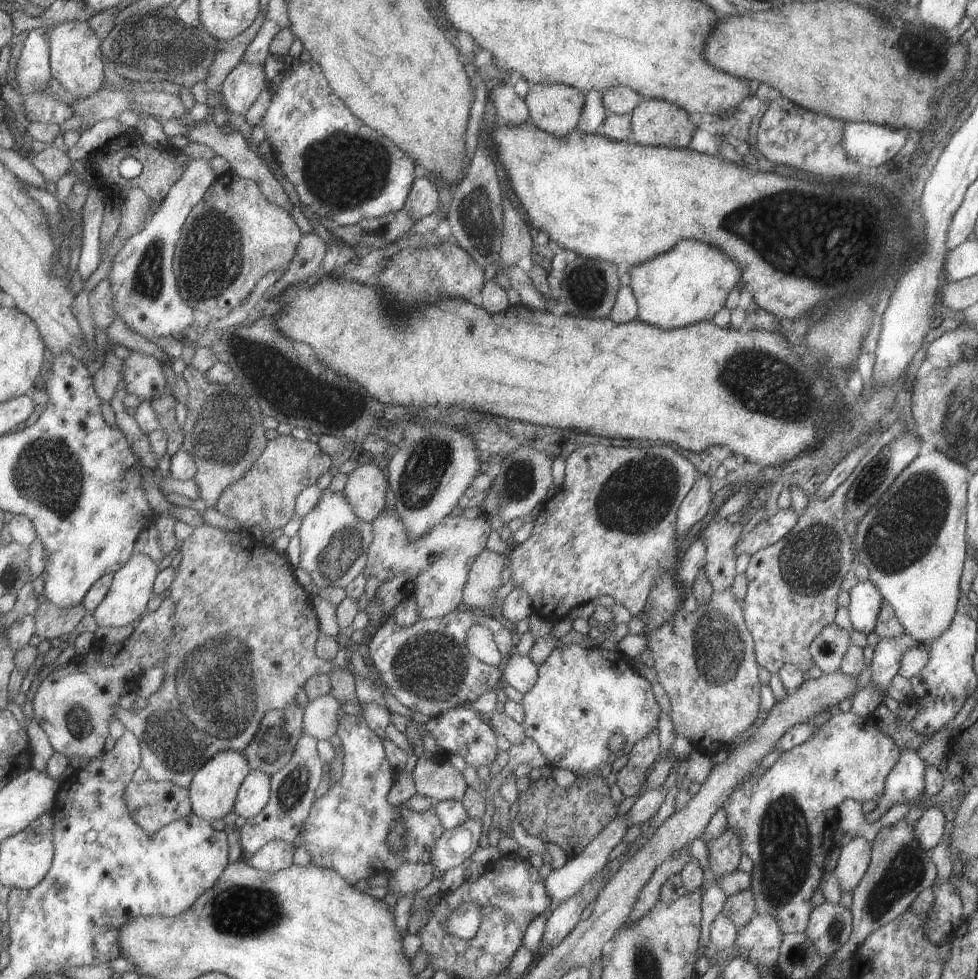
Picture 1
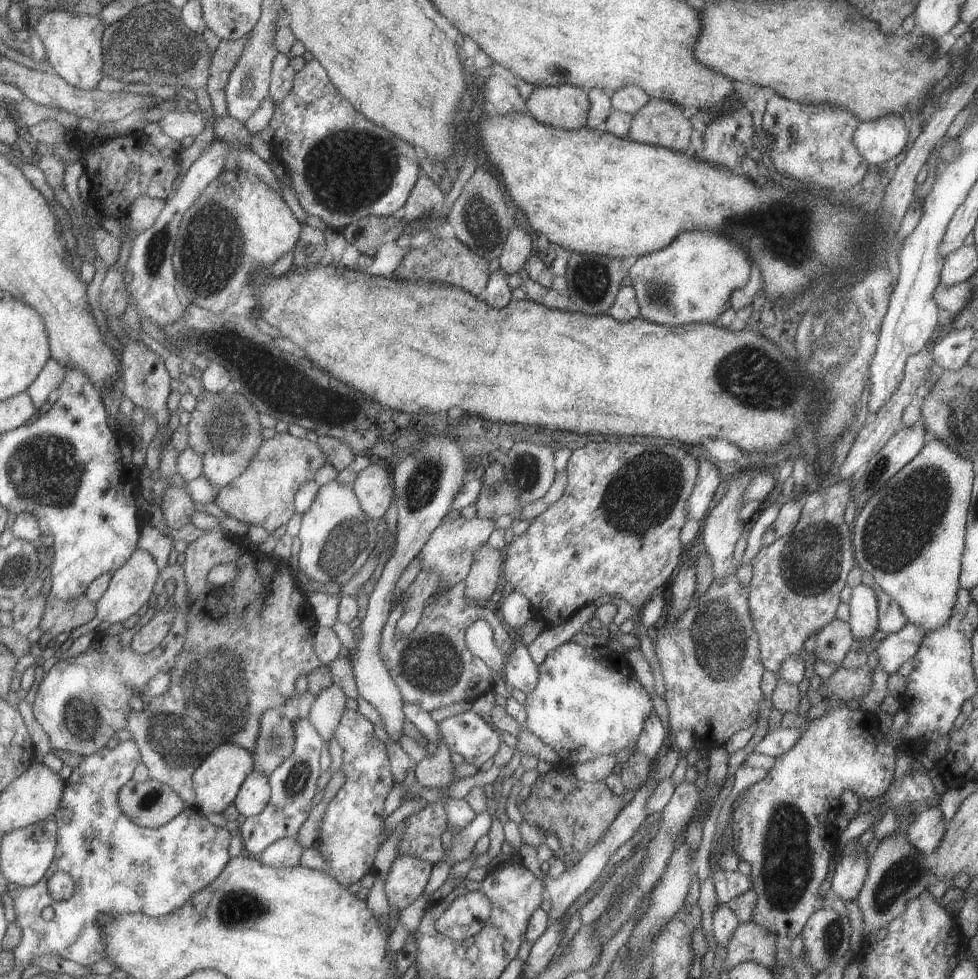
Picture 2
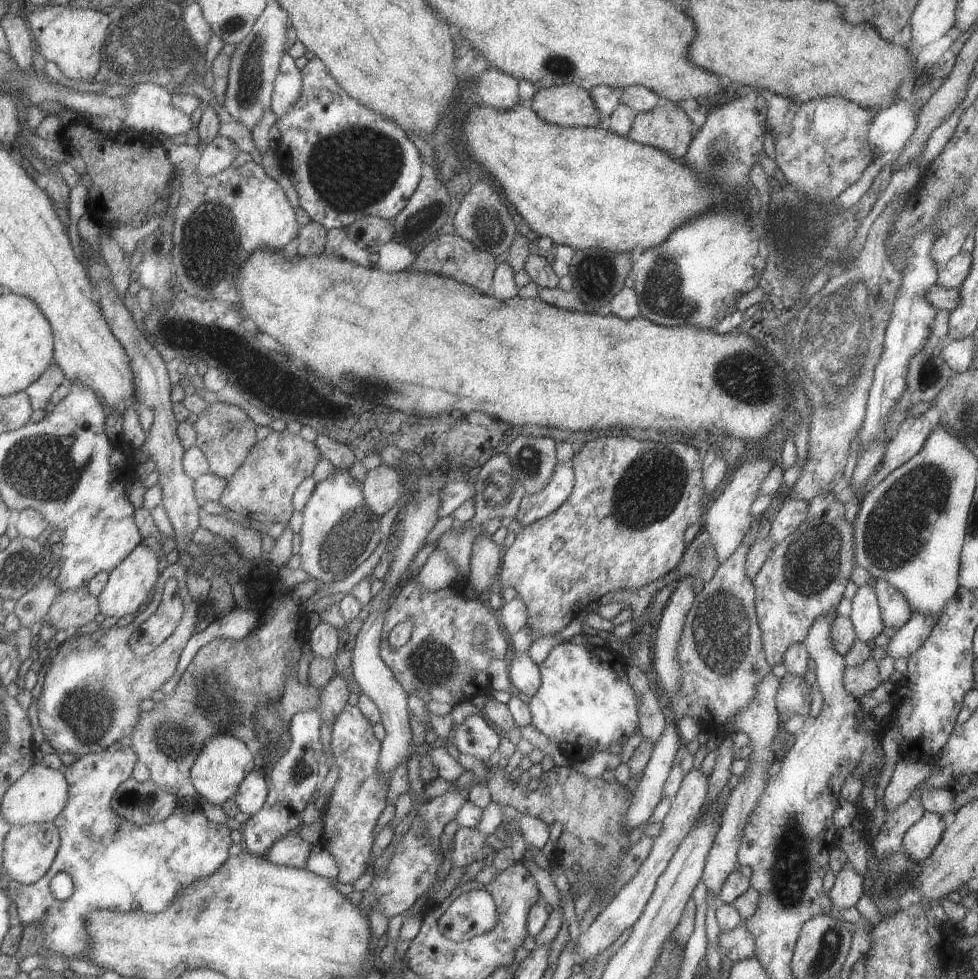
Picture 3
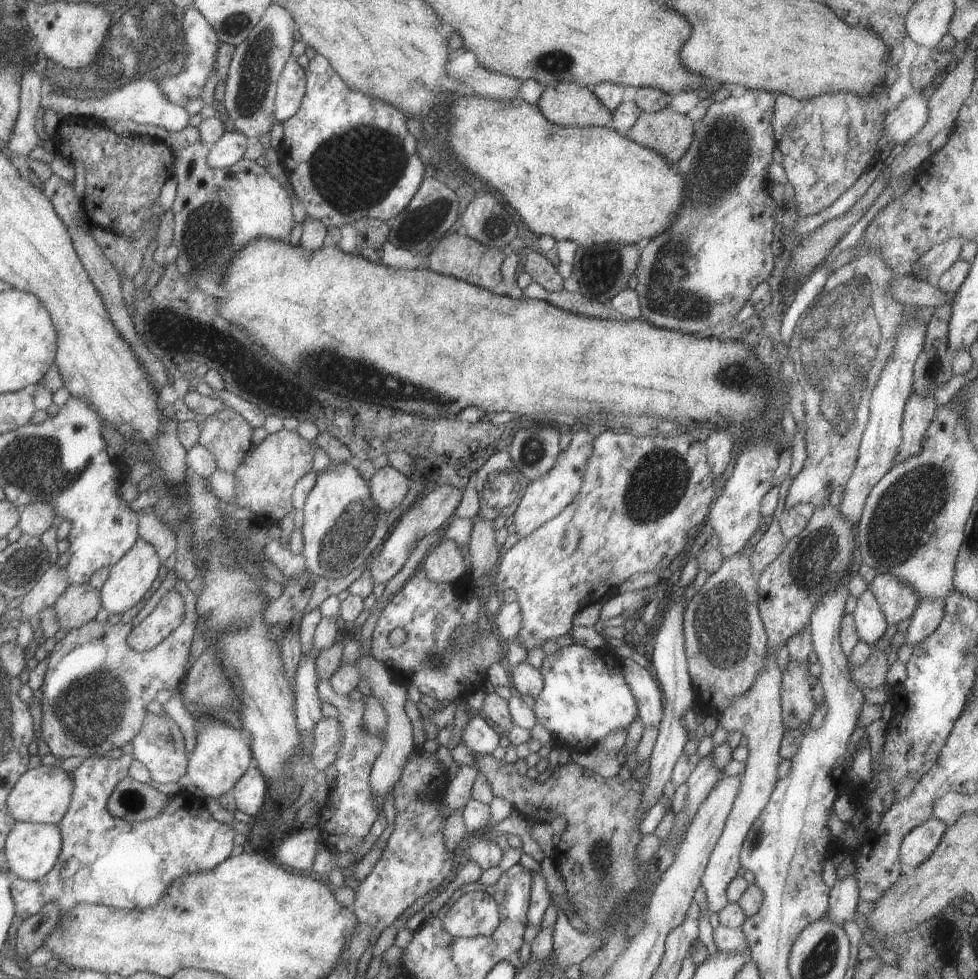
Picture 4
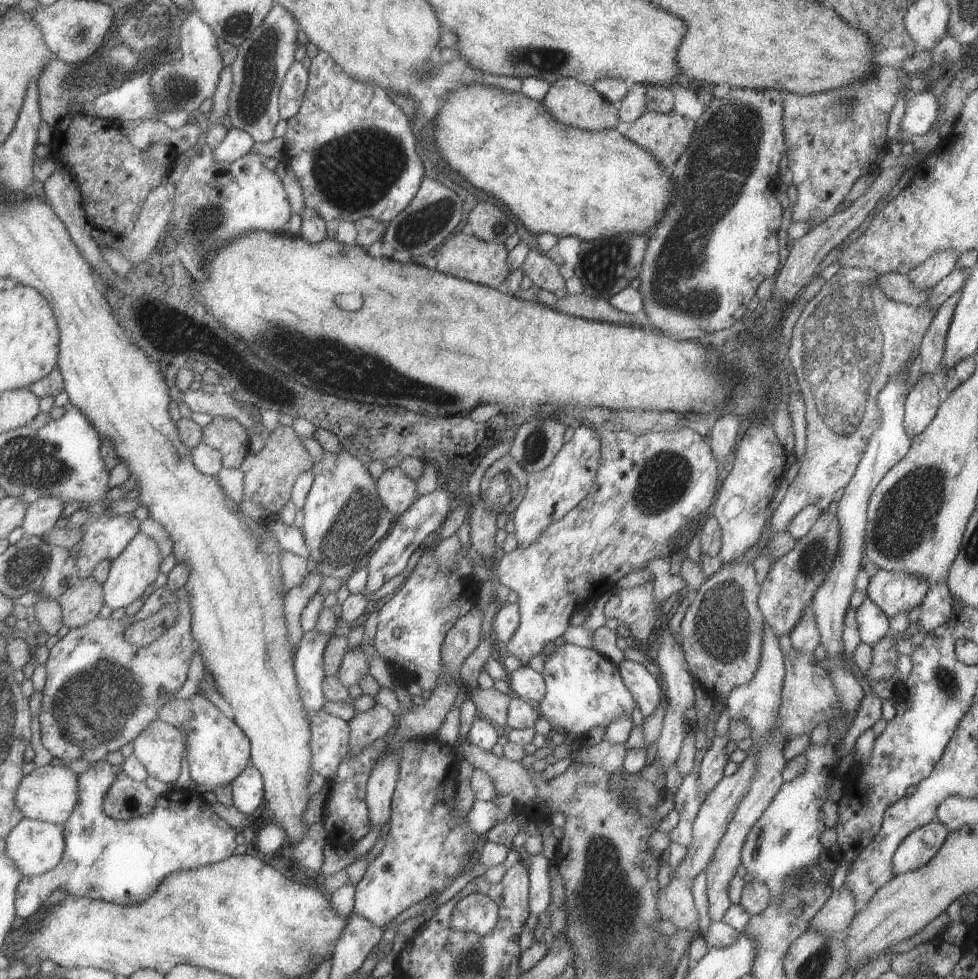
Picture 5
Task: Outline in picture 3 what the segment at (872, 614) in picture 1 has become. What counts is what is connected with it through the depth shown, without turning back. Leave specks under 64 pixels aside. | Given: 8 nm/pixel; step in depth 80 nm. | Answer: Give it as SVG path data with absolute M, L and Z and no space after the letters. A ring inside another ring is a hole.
M869 585L857 588L851 600L849 620L857 640L868 643L881 633L881 622L878 603L873 588Z

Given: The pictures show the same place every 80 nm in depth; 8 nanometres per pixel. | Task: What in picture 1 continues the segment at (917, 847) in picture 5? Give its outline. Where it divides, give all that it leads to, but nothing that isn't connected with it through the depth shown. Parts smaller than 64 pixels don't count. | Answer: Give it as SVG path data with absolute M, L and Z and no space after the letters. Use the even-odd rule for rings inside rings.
M928 807L922 816L913 823L913 836L919 840L919 845L924 850L931 851L943 838L945 818L936 807Z

